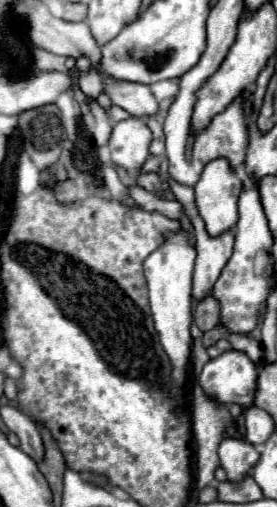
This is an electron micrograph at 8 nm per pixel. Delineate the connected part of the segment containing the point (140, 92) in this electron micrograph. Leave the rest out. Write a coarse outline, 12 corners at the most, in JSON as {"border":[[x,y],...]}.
{"border":[[102,74],[112,104],[132,116],[152,116],[158,102],[150,86]]}

